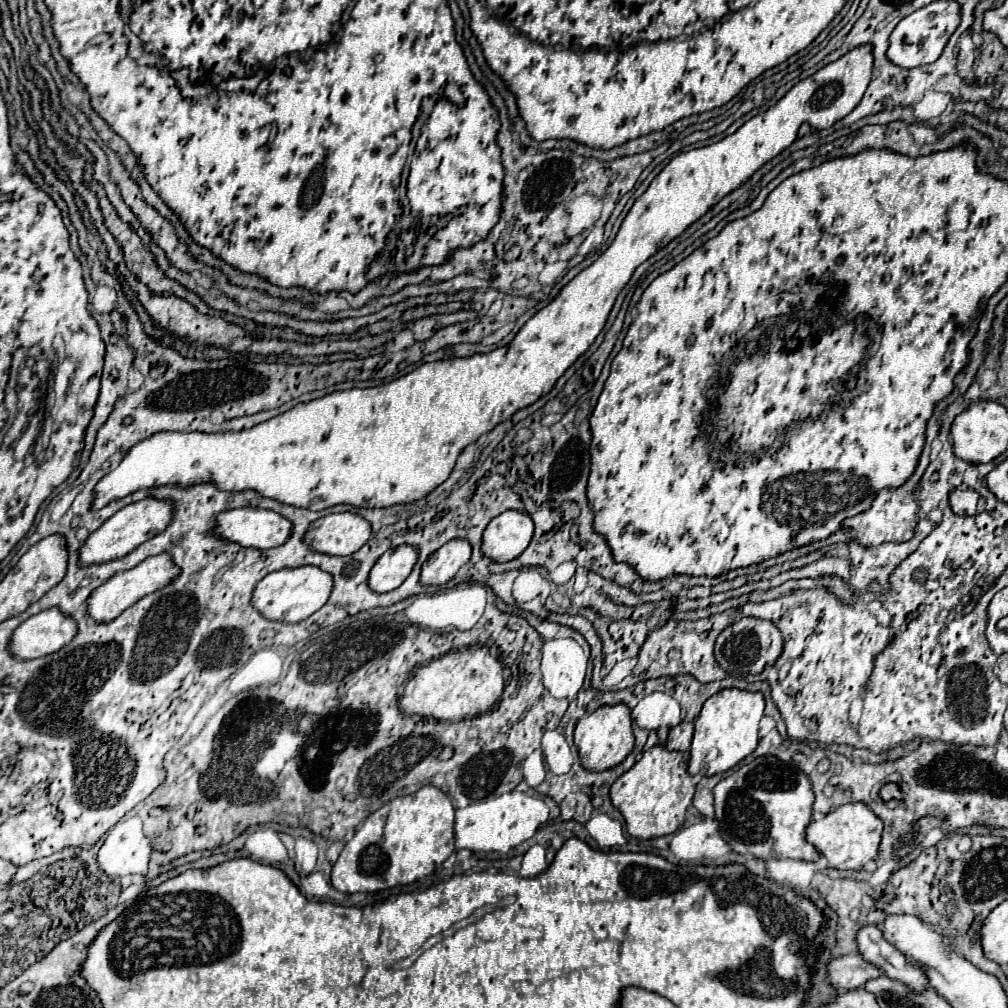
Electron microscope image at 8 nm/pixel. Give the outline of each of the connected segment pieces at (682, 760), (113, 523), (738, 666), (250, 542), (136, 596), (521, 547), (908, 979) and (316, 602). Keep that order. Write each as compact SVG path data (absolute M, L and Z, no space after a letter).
M652 746L650 750L644 750L642 758L612 784L612 806L624 816L630 836L648 840L672 834L680 828L694 796L694 782L686 772L688 758L688 752L670 752L662 746Z
M144 498L144 500L134 502L134 504L124 506L112 518L108 518L96 532L92 532L88 536L88 540L80 548L80 564L82 566L102 564L102 562L116 560L116 558L130 554L138 544L142 544L142 542L150 540L152 536L164 532L164 528L168 528L168 524L172 522L172 512L174 512L172 500Z
M742 618L730 624L716 640L714 656L718 664L732 676L746 676L746 674L760 674L764 668L776 664L784 648L784 638L780 630L768 622L768 620L758 620L758 618Z
M236 508L218 516L216 532L240 546L268 550L288 540L292 522L272 510Z
M166 552L150 556L144 562L140 562L136 568L118 572L108 582L98 586L92 592L92 596L88 598L88 614L96 622L110 622L120 612L124 612L128 606L132 606L136 600L140 600L144 594L150 594L150 592L156 592L156 590L168 586L172 580L176 580L176 576L180 576L180 568L176 568L176 562L172 560L172 556L168 556Z
M506 510L486 526L482 554L494 562L514 560L528 548L532 534L534 522L526 512Z
M864 926L858 932L858 952L870 964L882 968L886 976L892 976L892 980L900 980L902 984L908 984L912 992L924 992L930 988L928 976L924 976L920 968L912 968L912 964L904 960L904 954L898 948L892 948L892 944L884 940L880 928Z
M298 566L298 568L284 568L278 572L270 572L266 578L258 582L252 594L252 606L270 620L280 620L288 624L302 622L310 618L316 610L320 610L332 592L332 576L316 566Z

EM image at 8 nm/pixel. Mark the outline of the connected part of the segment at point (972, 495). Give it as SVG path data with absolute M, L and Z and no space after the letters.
M956 488L950 494L950 508L958 516L974 516L978 514L978 500L980 500L980 494L976 490Z

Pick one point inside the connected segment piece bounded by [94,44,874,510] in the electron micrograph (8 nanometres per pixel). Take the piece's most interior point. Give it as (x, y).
(370, 447)

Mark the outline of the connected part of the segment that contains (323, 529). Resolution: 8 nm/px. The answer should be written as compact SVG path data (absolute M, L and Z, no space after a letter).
M354 512L328 514L316 520L306 532L306 540L310 538L312 550L332 556L354 554L368 542L370 536L372 528L368 520Z

